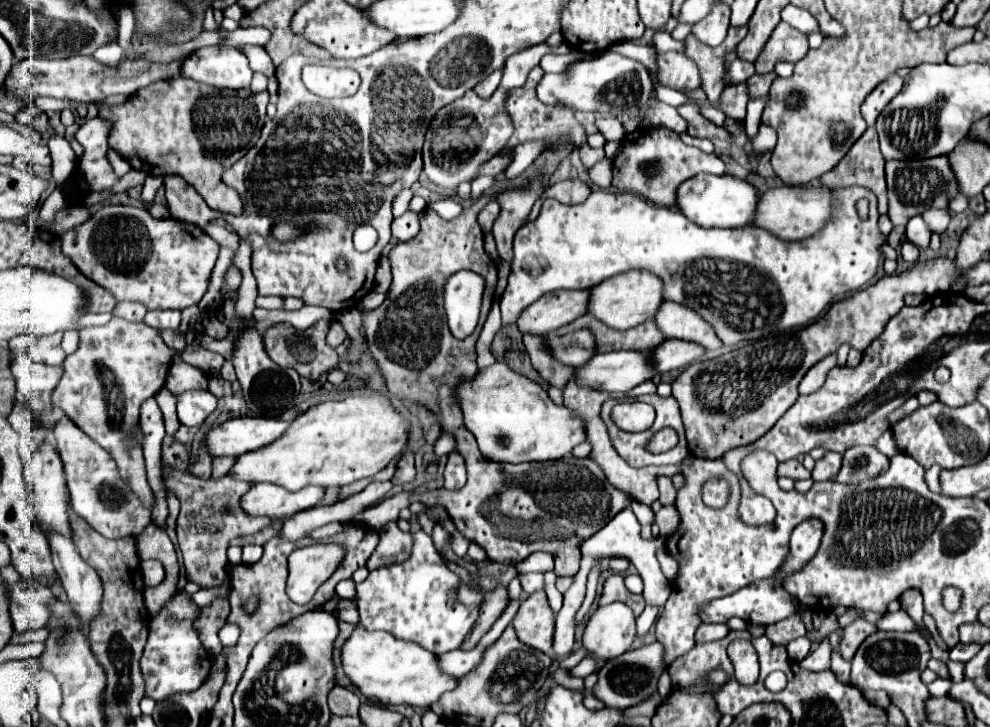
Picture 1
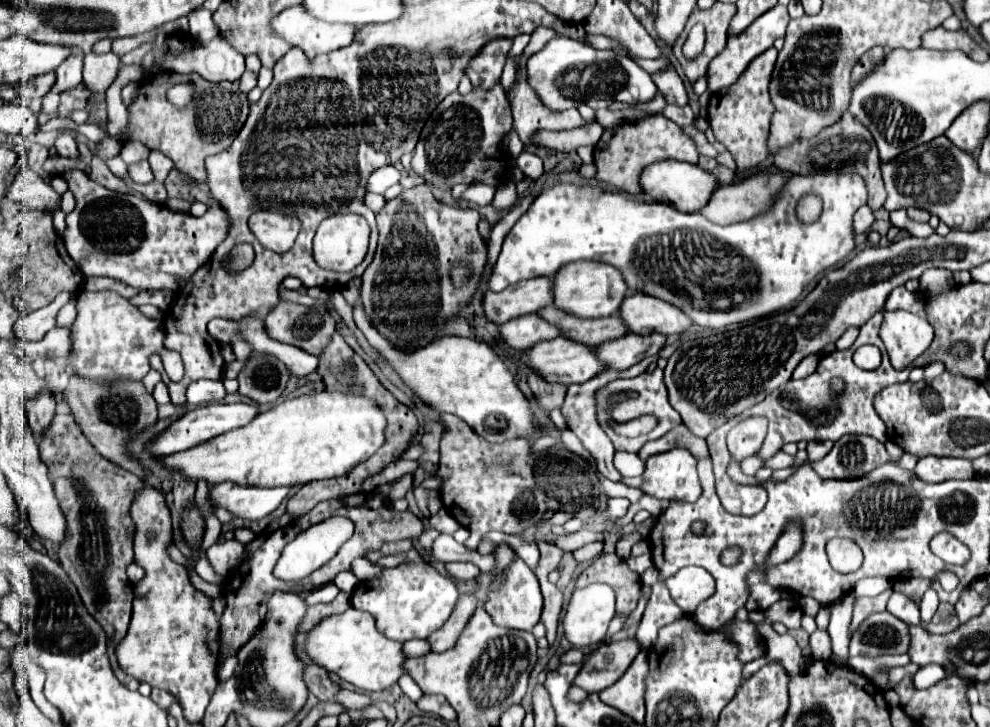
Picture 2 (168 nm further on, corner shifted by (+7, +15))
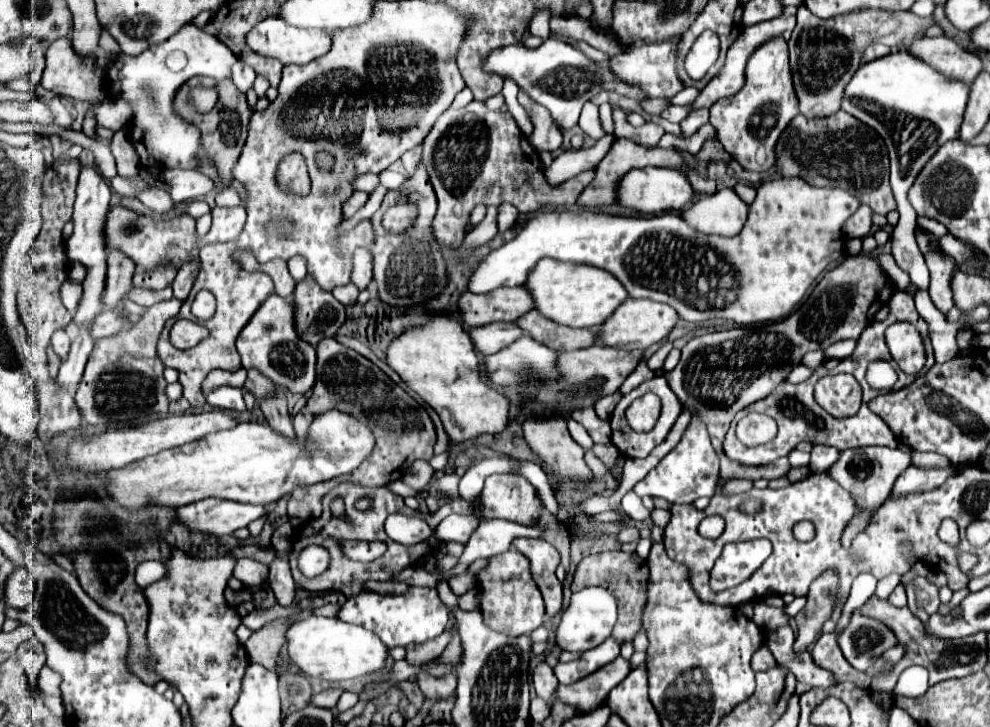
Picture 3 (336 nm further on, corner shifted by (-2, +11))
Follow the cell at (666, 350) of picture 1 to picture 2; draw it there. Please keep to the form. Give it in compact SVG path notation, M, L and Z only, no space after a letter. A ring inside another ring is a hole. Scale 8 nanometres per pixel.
M626 334L622 338L604 342L596 346L596 352L600 352L600 360L608 360L608 368L612 370L626 370L642 360L642 354L658 354L664 346L666 336L652 334L652 336L638 336L638 334Z

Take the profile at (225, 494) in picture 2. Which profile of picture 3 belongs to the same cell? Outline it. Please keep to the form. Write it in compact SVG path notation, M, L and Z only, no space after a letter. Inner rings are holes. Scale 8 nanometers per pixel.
M205 498L177 510L179 522L183 522L187 528L213 536L233 534L237 528L245 528L249 522L261 516L265 516L265 506L221 498Z

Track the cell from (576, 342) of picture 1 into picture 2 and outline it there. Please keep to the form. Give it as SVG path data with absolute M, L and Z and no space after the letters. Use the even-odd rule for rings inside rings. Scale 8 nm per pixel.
M536 314L518 316L516 320L508 320L506 324L498 326L498 332L504 344L516 350L526 350L540 340L552 340L560 336L560 328L544 322Z

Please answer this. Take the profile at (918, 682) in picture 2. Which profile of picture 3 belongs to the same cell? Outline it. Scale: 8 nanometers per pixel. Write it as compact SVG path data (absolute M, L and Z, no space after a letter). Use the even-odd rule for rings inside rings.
M911 666L899 676L899 682L897 682L893 692L899 694L899 696L917 698L917 696L923 696L927 692L927 688L929 688L927 670L921 668L921 666Z

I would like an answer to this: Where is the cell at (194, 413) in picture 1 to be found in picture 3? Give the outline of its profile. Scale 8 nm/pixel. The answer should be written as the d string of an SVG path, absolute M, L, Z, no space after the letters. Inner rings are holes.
M217 386L217 388L209 390L207 404L215 406L215 408L225 408L225 410L239 410L239 412L245 410L241 390L233 388L233 386Z

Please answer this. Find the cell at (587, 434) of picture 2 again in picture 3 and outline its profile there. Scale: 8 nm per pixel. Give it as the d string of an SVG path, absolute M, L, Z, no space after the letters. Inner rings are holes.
M663 342L661 344L661 348L647 360L647 366L651 368L651 370L661 370L663 368L663 362L665 362L665 358L667 358L667 354L671 352L671 342Z

